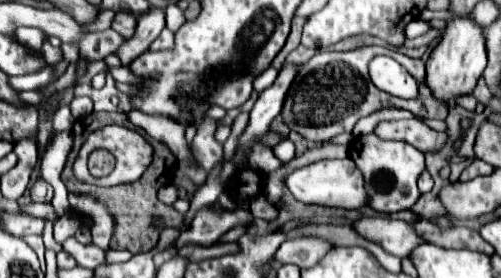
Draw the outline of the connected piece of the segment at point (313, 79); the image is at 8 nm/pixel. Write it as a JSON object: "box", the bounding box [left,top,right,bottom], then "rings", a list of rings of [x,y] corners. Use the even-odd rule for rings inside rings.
{"box":[281,46,449,144],"rings":[[[365,46],[365,48],[355,48],[349,52],[321,52],[321,54],[315,54],[309,62],[305,62],[299,68],[299,72],[287,92],[281,116],[283,116],[283,122],[289,126],[289,130],[301,134],[305,140],[323,144],[337,134],[351,132],[359,118],[363,118],[375,110],[381,110],[385,106],[405,108],[413,114],[423,114],[425,118],[437,118],[437,120],[445,120],[447,108],[449,108],[447,104],[441,104],[439,100],[435,100],[431,96],[431,90],[425,86],[425,64],[421,60],[413,60],[409,56],[391,52],[389,48],[381,48],[381,46]],[[377,54],[387,54],[387,56],[395,58],[403,68],[407,68],[407,72],[411,72],[411,76],[417,78],[417,82],[423,86],[421,88],[423,94],[413,100],[403,100],[403,98],[391,96],[391,94],[375,88],[373,82],[369,80],[367,64]]]}

